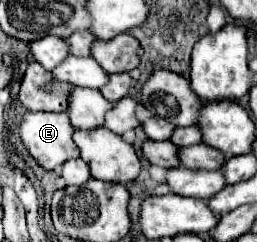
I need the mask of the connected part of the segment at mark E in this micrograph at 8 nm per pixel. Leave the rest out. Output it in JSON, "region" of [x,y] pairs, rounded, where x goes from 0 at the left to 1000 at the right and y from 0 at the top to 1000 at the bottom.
{"region":[[[101,459],[70,541],[101,624],[179,707],[202,707],[249,665],[304,649],[304,607],[280,583],[288,525],[257,492],[257,467]]]}

